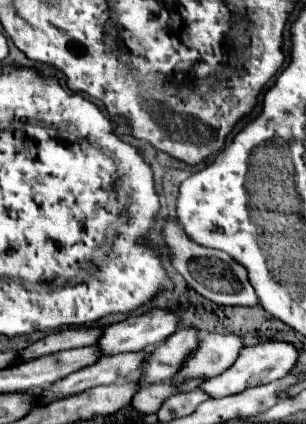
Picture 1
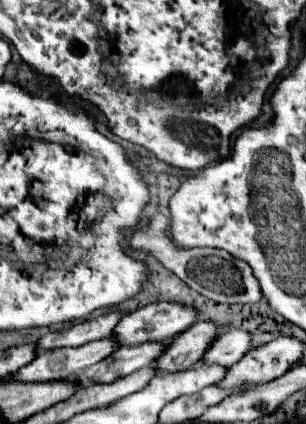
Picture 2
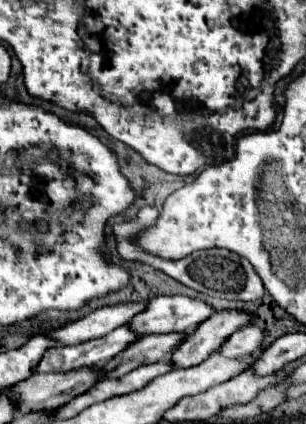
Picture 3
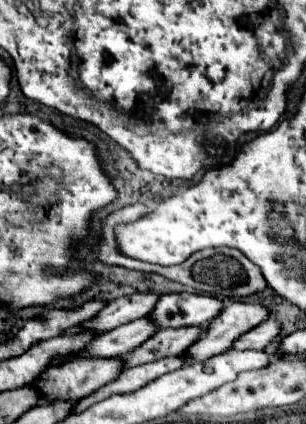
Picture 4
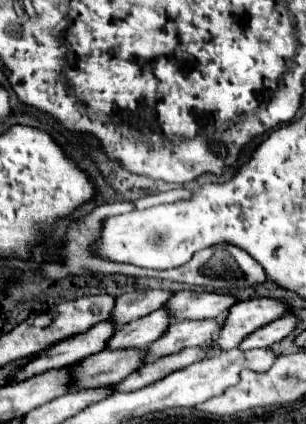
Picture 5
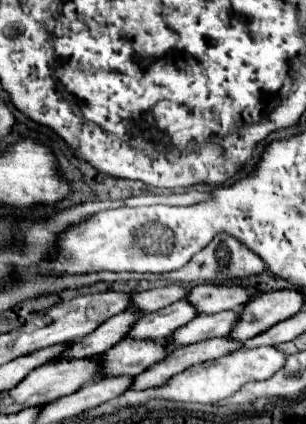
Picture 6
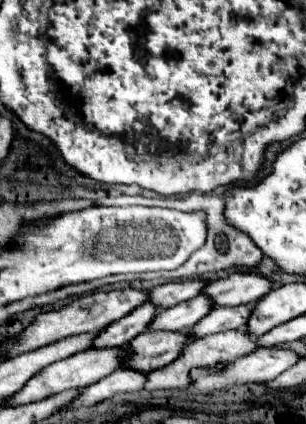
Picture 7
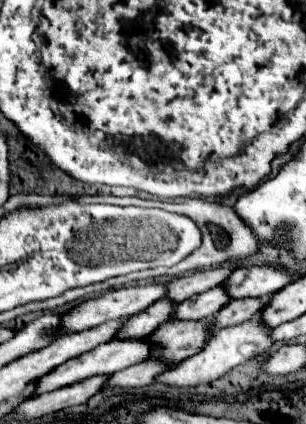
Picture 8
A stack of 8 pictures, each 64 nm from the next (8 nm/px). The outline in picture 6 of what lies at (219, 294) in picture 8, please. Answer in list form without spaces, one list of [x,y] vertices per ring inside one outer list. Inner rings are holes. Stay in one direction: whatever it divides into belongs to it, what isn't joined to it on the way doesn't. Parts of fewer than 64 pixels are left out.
[[[180,300],[176,304],[170,304],[168,308],[156,310],[152,314],[142,316],[134,330],[130,332],[130,338],[140,338],[140,340],[164,340],[176,332],[176,328],[182,328],[190,320],[196,318],[196,308],[188,304],[186,300]]]

